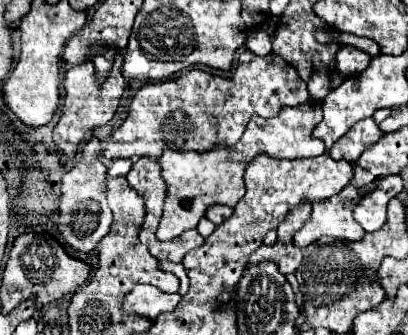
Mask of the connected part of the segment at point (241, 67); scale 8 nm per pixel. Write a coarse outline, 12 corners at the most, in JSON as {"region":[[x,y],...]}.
{"region":[[276,53],[148,83],[108,159],[232,147],[310,93]]}

